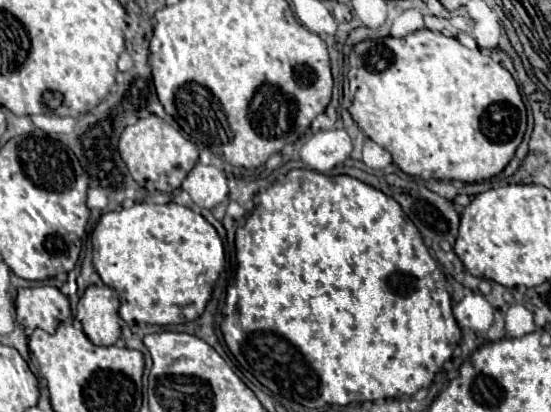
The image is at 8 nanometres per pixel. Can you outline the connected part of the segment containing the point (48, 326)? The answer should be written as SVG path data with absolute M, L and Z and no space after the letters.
M44 283L32 289L16 291L16 319L26 329L44 329L54 333L58 323L66 321L70 313L69 299L60 289Z

